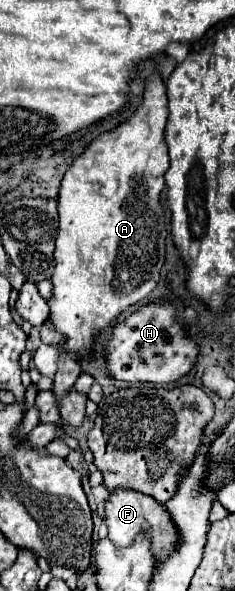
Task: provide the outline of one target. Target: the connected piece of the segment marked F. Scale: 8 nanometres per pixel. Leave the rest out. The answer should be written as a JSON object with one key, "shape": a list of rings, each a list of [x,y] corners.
{"shape":[[[118,489],[114,493],[110,493],[108,501],[106,501],[106,525],[108,525],[108,539],[118,545],[118,547],[126,547],[132,545],[136,541],[136,537],[142,533],[148,541],[150,541],[150,551],[154,557],[154,563],[160,565],[162,559],[170,557],[170,553],[174,553],[174,549],[178,549],[180,545],[180,533],[168,513],[168,509],[164,509],[164,505],[160,505],[156,499],[144,495],[144,493],[134,493],[134,491],[126,491],[126,489]]]}

